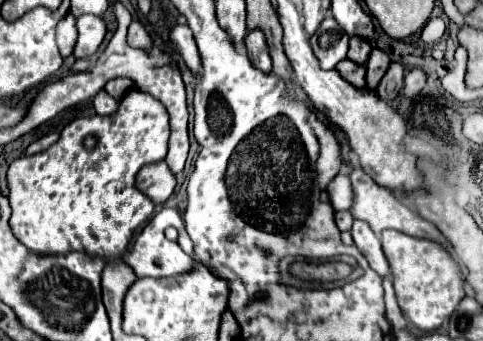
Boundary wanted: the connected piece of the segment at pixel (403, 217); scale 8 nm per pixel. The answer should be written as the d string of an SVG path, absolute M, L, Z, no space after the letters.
M352 166L352 170L350 170L348 176L350 176L350 182L352 182L352 194L354 194L354 202L350 206L350 212L354 214L354 218L360 218L360 220L368 222L374 234L380 234L382 230L392 228L392 230L398 230L402 234L414 236L414 238L426 238L426 240L438 242L442 248L450 250L450 254L452 254L452 246L444 240L442 232L432 222L422 220L416 210L412 210L410 206L406 206L406 202L402 202L398 196L394 196L384 186L376 184L360 166Z

